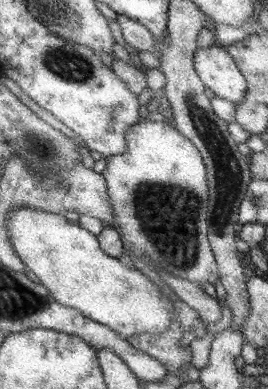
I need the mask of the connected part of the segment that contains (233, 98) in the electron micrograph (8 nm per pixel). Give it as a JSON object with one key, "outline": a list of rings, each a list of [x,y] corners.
{"outline":[[[215,44],[211,48],[198,48],[193,62],[203,85],[217,97],[237,105],[247,95],[249,84],[234,57],[225,47]]]}

